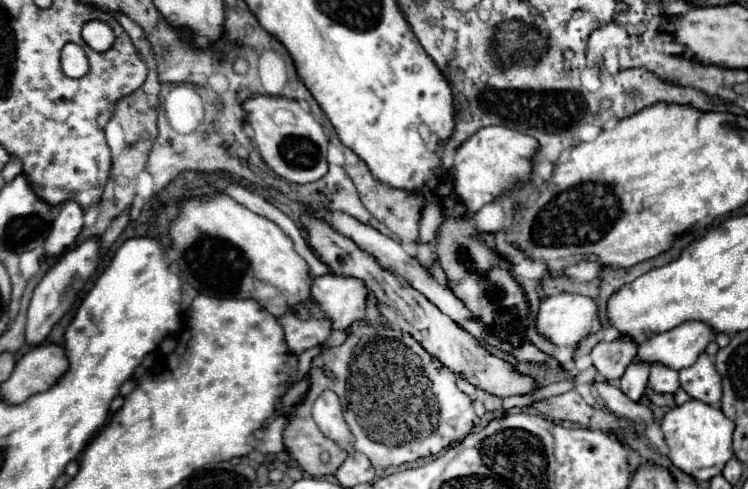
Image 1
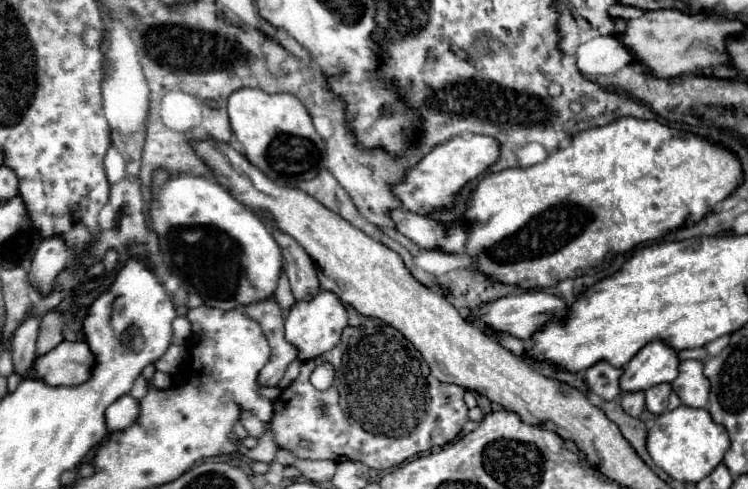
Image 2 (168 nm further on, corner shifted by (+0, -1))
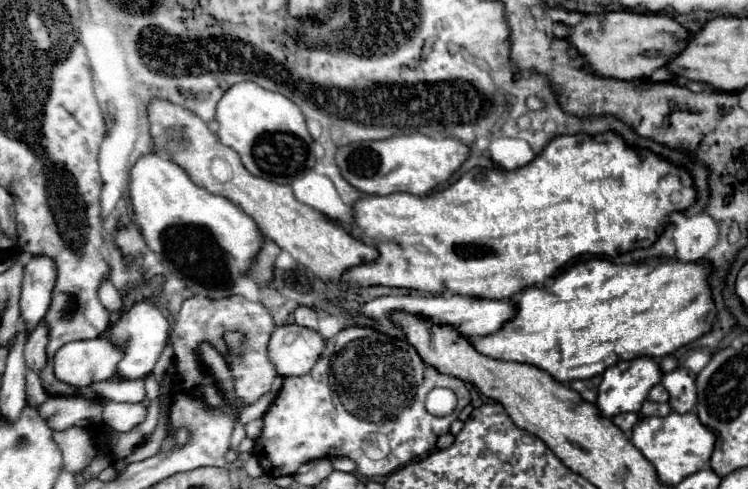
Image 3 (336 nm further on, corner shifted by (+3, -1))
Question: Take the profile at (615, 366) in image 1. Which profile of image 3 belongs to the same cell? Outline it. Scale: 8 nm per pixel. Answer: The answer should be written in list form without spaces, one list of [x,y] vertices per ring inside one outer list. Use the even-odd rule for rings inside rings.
[[[592,377],[592,379],[582,379],[582,381],[572,381],[570,387],[576,389],[586,401],[590,403],[596,403],[596,397],[598,397],[598,385],[600,385],[602,377]]]

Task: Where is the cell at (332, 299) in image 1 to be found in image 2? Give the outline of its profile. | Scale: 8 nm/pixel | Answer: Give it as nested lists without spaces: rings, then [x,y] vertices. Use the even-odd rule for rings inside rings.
[[[331,291],[317,293],[311,301],[297,301],[285,319],[285,341],[297,349],[297,361],[305,363],[321,353],[333,349],[341,339],[341,331],[347,327],[345,305]]]

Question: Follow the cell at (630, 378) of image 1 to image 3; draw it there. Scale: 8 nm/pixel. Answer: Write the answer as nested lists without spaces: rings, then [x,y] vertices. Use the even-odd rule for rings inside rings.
[[[620,413],[618,417],[612,417],[614,425],[618,425],[622,431],[630,431],[638,423],[638,413]]]

